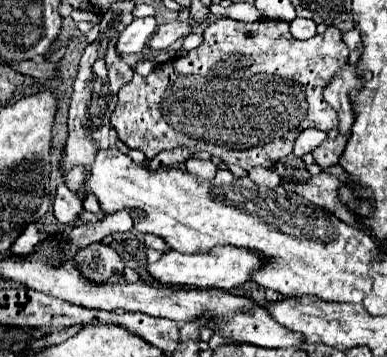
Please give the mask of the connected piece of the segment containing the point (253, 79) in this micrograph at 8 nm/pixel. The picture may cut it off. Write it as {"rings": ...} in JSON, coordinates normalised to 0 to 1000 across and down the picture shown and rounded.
{"rings":[[[561,53],[550,59],[530,92],[525,92],[525,120],[478,148],[473,160],[452,160],[421,182],[406,182],[380,216],[364,216],[364,210],[344,210],[344,221],[318,238],[307,249],[307,283],[302,283],[302,300],[297,311],[287,317],[287,350],[302,361],[307,373],[307,389],[333,412],[333,417],[359,417],[375,429],[380,451],[390,451],[395,440],[406,440],[416,423],[432,423],[432,417],[457,417],[457,412],[478,412],[488,417],[499,434],[504,429],[540,429],[550,440],[566,440],[576,445],[587,462],[618,462],[628,473],[654,473],[654,468],[685,468],[685,473],[700,473],[716,451],[726,451],[731,440],[742,440],[752,423],[757,423],[757,401],[767,389],[767,378],[793,361],[793,356],[809,356],[809,361],[829,361],[829,367],[850,367],[850,361],[866,361],[871,356],[871,317],[866,305],[835,277],[835,249],[840,238],[871,210],[871,199],[881,199],[891,182],[897,182],[897,165],[902,165],[902,132],[897,120],[886,115],[886,92],[871,81],[871,76],[850,76],[840,87],[840,98],[814,98],[793,115],[773,115],[752,98],[747,87],[747,64],[736,59],[695,59],[695,53],[669,53],[669,59],[654,59],[654,64],[628,64],[628,59],[607,59],[607,53]]]}

